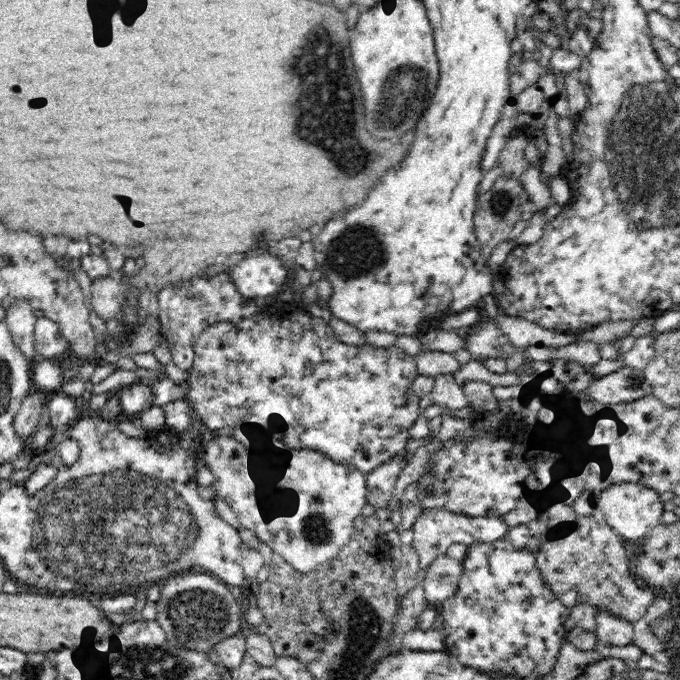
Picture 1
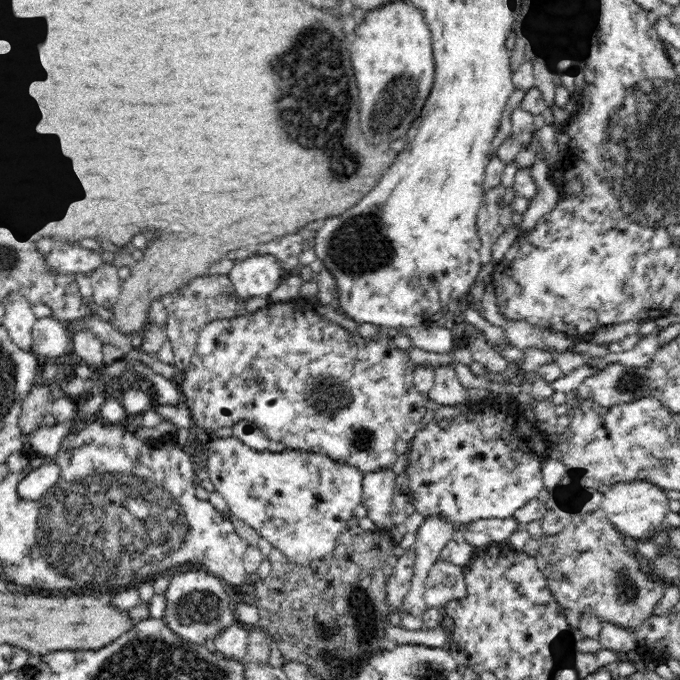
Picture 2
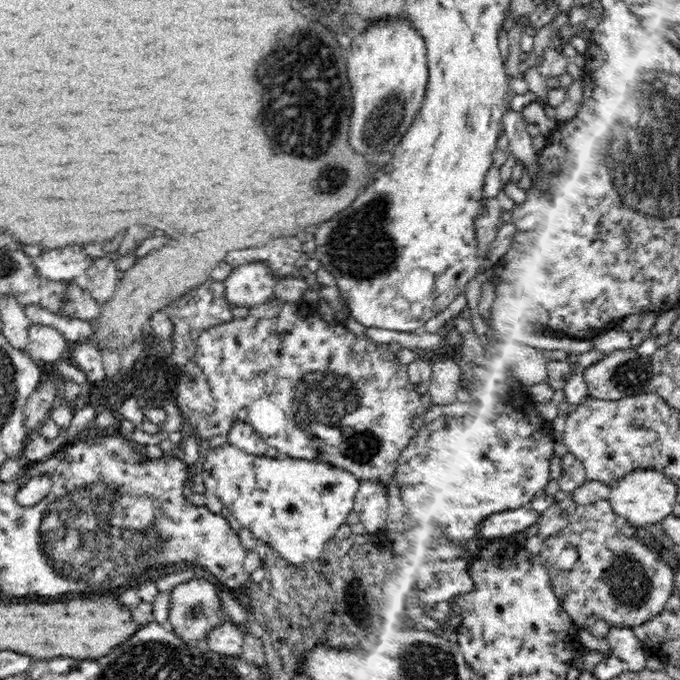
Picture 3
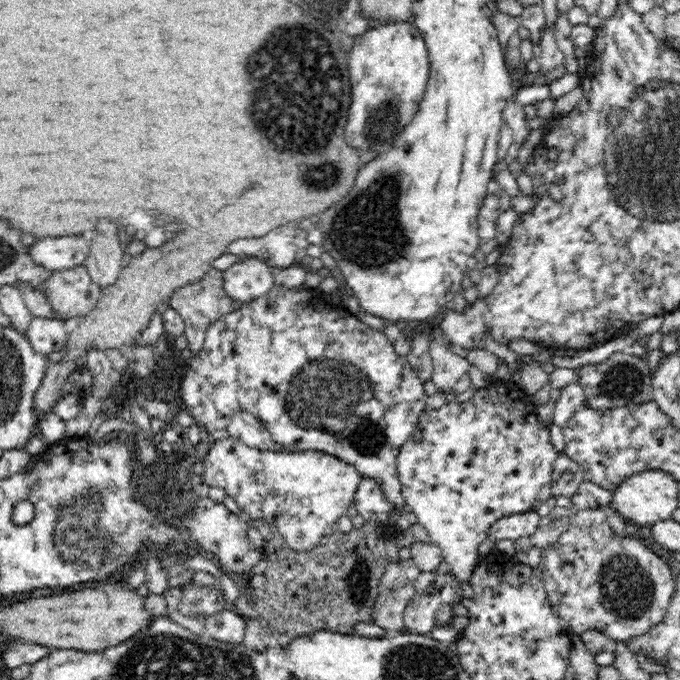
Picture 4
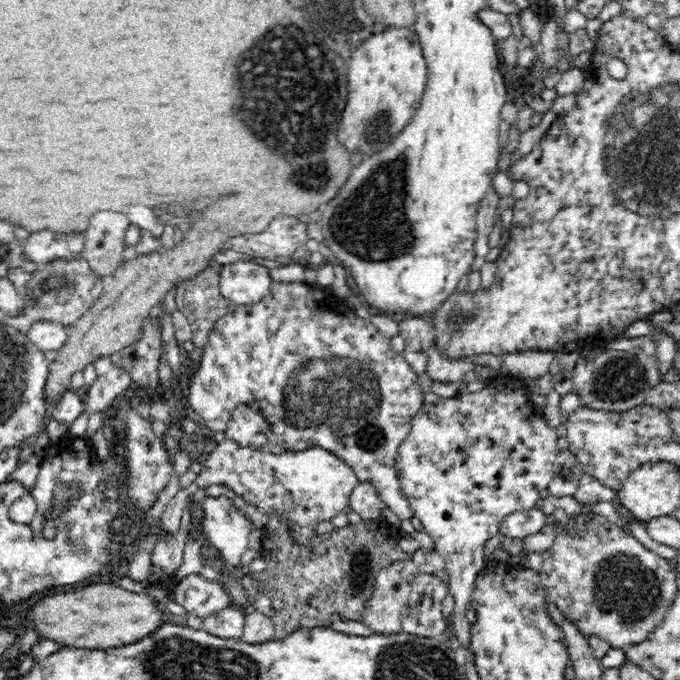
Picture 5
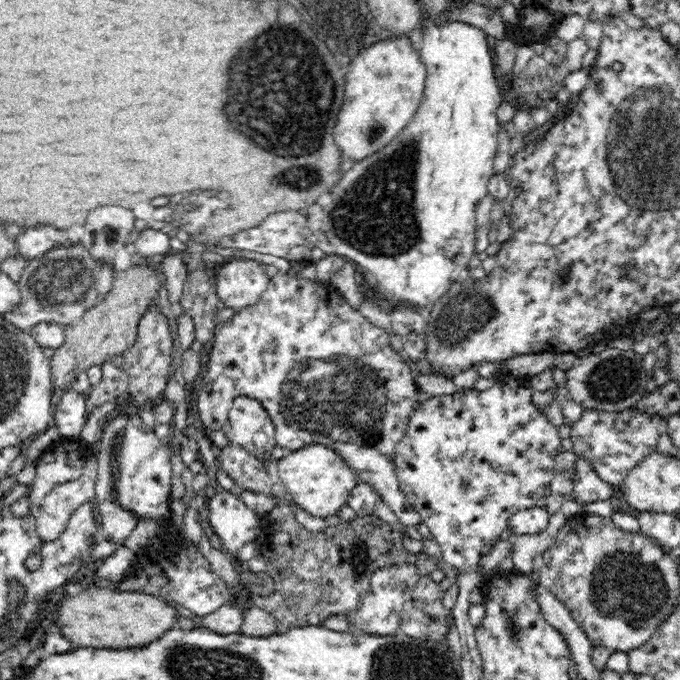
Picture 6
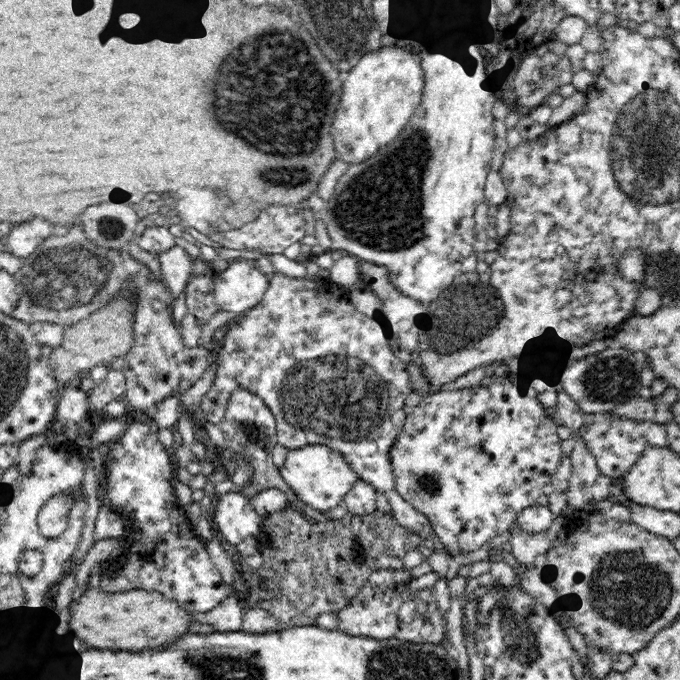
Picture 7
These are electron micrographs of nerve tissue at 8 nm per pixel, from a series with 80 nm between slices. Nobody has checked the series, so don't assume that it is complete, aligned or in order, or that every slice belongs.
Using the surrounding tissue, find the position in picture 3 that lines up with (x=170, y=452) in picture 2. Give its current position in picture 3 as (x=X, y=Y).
(x=167, y=459)

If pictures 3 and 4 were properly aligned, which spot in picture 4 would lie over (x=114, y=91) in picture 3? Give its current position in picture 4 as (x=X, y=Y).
(x=117, y=84)

